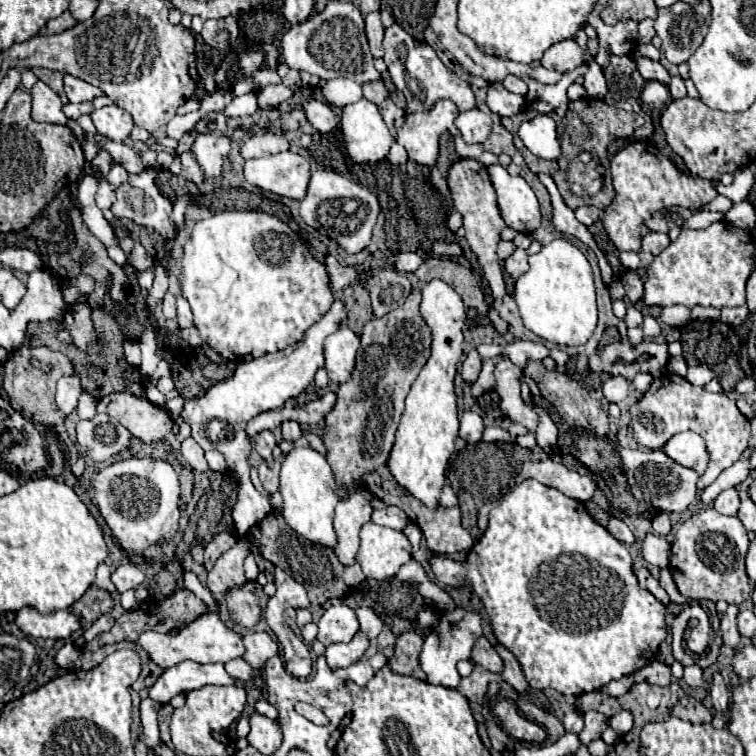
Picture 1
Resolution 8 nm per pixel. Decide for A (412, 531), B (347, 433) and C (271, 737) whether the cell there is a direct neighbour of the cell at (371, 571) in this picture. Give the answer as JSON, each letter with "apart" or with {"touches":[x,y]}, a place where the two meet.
{"A":{"touches":[408,540]},"B":"apart","C":"apart"}

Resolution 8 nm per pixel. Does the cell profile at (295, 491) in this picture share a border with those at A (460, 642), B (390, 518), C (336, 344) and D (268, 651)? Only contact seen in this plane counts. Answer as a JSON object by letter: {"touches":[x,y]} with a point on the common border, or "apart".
{"A":"apart","B":"apart","C":"apart","D":"apart"}

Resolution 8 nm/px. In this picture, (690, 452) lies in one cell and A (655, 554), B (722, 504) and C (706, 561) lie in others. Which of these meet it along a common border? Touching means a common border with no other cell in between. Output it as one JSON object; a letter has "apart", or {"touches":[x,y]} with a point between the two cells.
{"A":"apart","B":"apart","C":"apart"}

